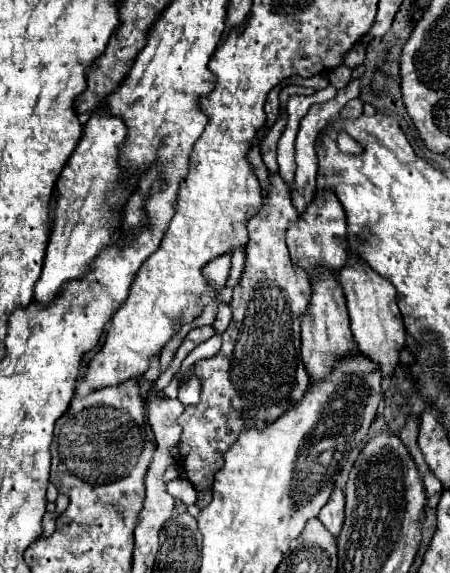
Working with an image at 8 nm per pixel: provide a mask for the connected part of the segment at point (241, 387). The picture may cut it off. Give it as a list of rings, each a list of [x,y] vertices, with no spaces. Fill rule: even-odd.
[[[271,174],[261,212],[253,216],[247,224],[249,242],[245,246],[245,268],[239,282],[233,288],[233,298],[229,304],[233,318],[223,334],[221,352],[195,364],[193,372],[201,380],[201,402],[197,406],[185,408],[185,412],[181,414],[183,434],[179,444],[179,464],[183,466],[185,478],[197,490],[211,488],[209,478],[215,474],[215,470],[221,468],[223,454],[245,428],[265,428],[267,424],[277,420],[277,416],[281,416],[287,408],[291,408],[297,400],[301,400],[301,396],[311,384],[305,364],[301,360],[299,334],[301,318],[307,312],[311,296],[311,284],[307,272],[293,264],[285,244],[285,230],[289,224],[293,224],[293,220],[297,220],[297,216],[299,212],[289,200],[289,184],[285,184],[285,180],[279,174]]]

